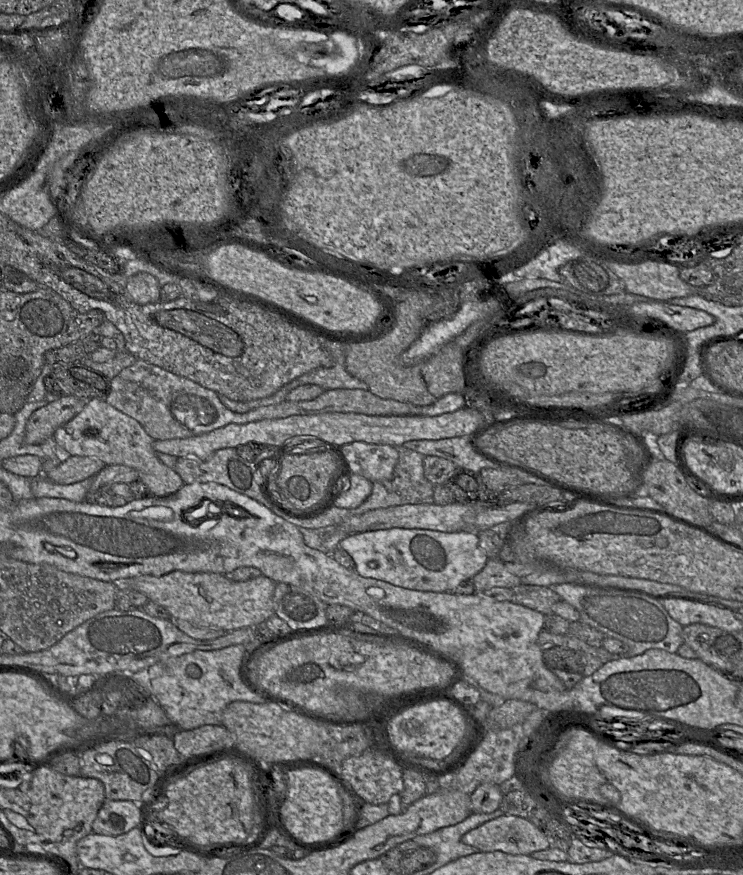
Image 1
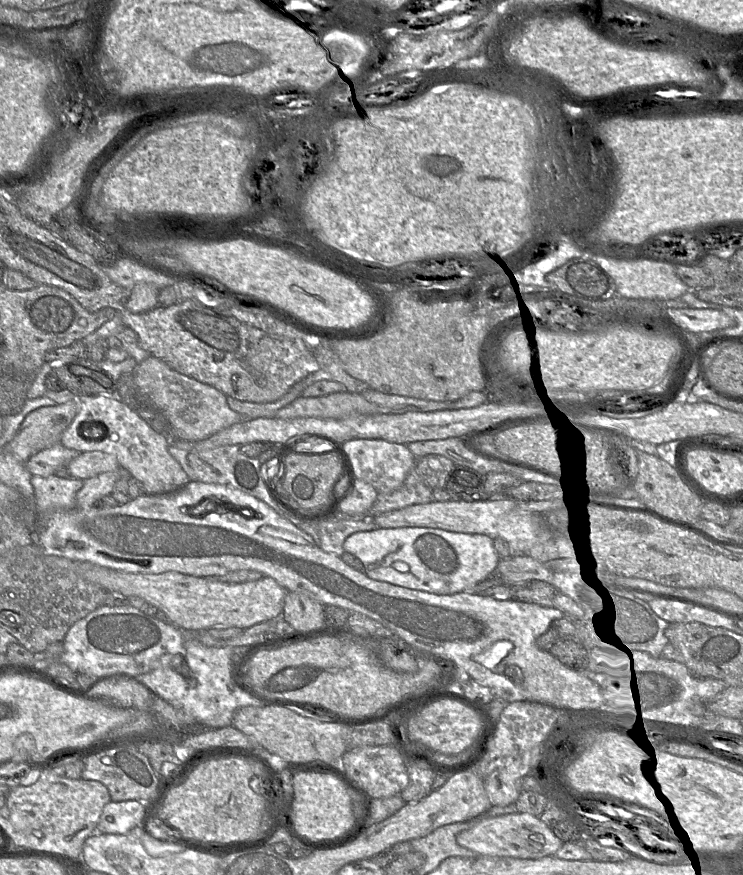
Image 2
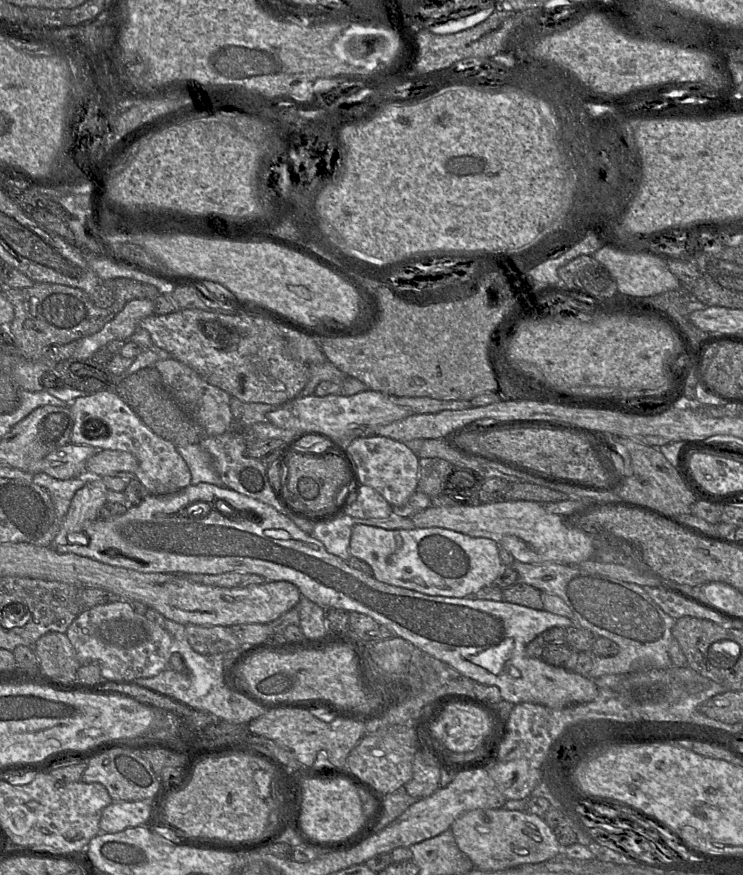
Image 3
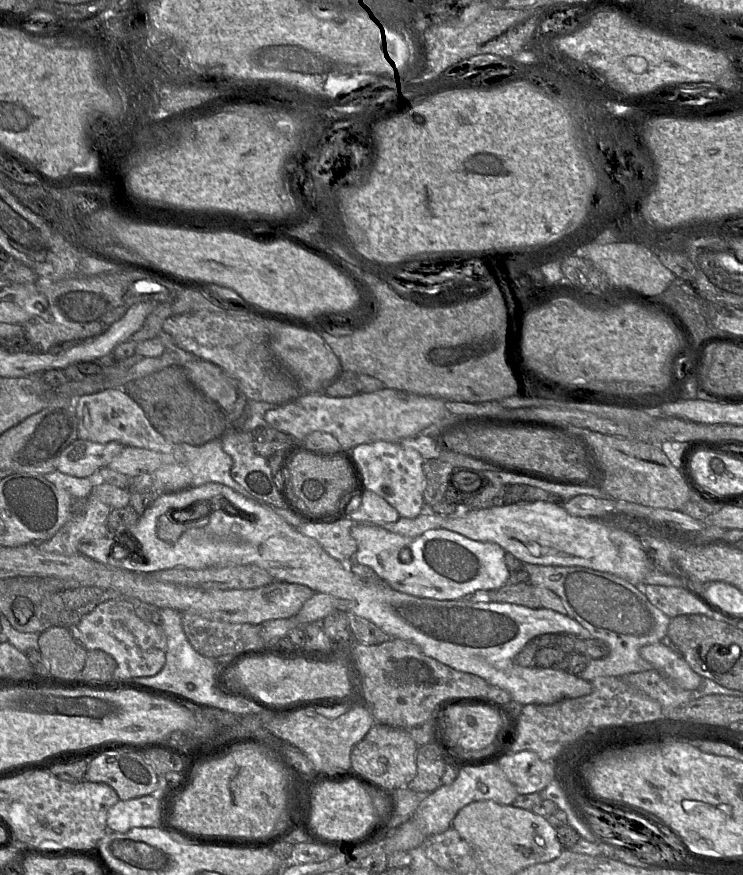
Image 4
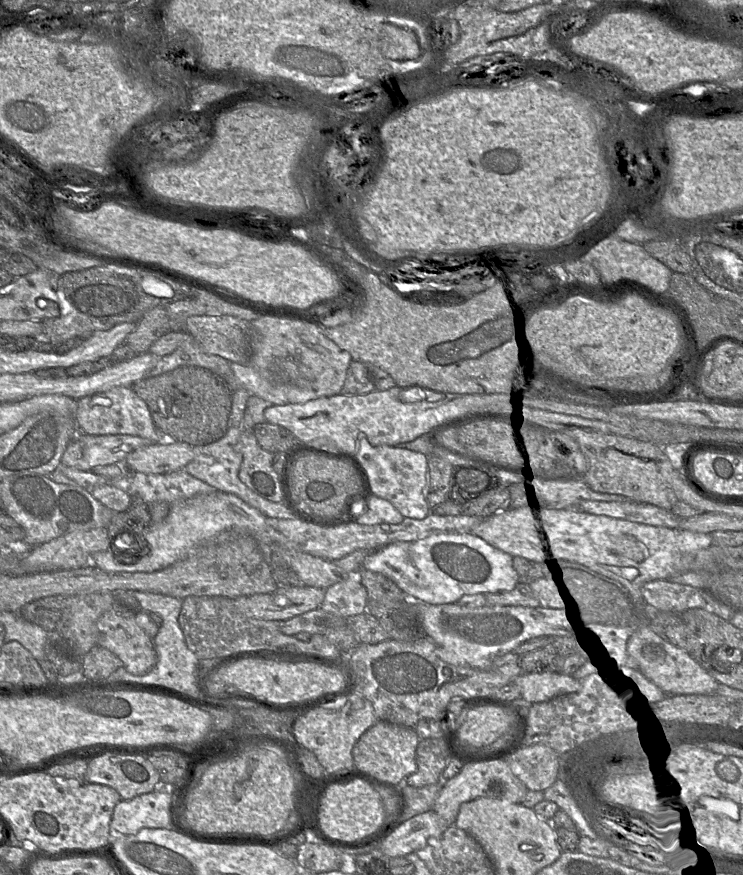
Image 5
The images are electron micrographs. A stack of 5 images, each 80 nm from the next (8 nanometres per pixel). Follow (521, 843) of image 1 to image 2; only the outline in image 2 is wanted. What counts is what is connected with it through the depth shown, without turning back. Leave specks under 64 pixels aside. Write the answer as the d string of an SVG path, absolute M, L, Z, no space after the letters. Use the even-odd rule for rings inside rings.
M515 812L495 817L482 818L471 828L457 834L457 843L481 856L512 857L519 859L540 859L555 855L563 842L552 827L546 825L539 816Z

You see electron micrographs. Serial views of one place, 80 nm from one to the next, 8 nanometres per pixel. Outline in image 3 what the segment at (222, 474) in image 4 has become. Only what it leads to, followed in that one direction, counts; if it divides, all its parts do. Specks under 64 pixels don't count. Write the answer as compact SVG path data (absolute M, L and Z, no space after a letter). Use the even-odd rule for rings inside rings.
M200 443L176 447L190 469L191 485L210 483L216 486L223 486L220 476L213 469L213 461L210 454Z

